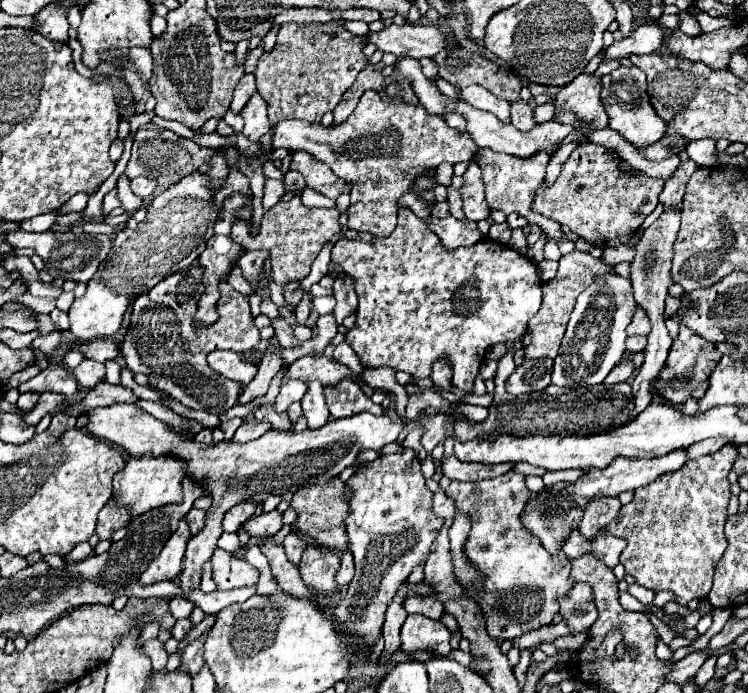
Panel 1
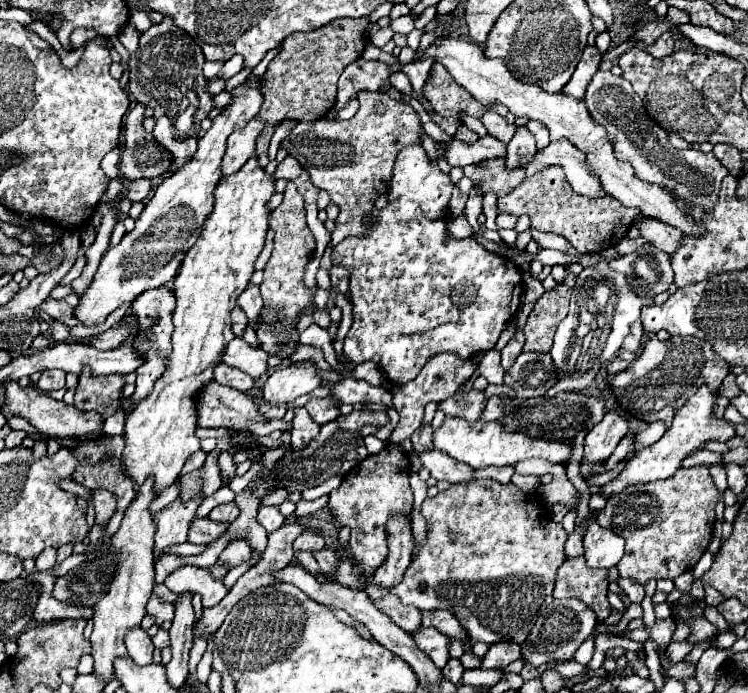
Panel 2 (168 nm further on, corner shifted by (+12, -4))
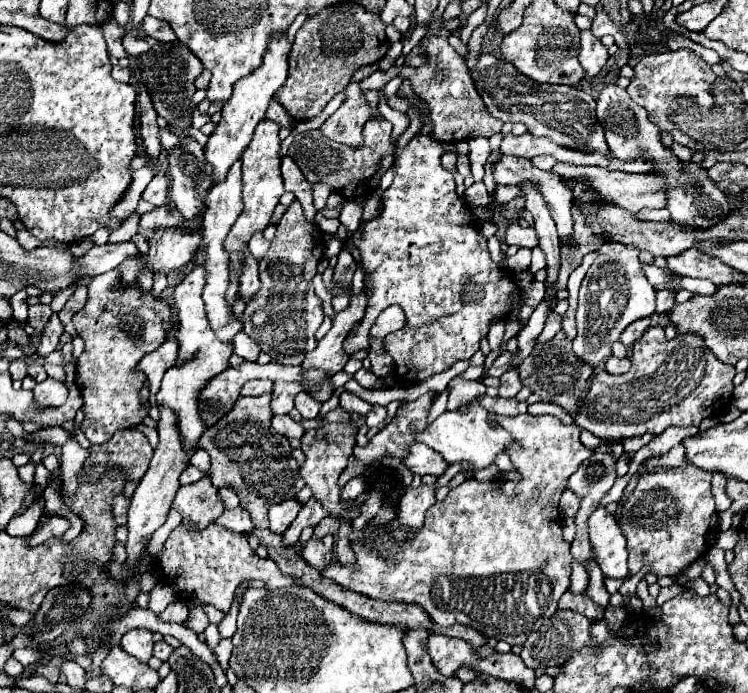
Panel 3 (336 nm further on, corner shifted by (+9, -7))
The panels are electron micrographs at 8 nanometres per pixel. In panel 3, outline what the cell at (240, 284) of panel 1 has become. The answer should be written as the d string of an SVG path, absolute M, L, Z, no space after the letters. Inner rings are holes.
M243 330L239 332L239 336L233 338L233 346L235 346L235 352L237 352L241 358L245 358L245 360L249 360L249 362L255 362L255 360L257 360L259 346L257 346Z

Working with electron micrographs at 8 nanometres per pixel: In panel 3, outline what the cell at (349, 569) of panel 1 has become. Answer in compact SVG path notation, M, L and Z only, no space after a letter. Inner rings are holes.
M325 536L325 540L309 540L301 550L301 556L309 566L323 570L333 562L333 546L333 536Z

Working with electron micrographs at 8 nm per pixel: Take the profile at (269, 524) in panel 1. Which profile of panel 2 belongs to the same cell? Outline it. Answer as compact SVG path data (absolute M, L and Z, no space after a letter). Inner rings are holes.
M262 507L258 513L258 523L264 525L268 533L276 531L284 521L286 521L286 517L280 513L278 507Z

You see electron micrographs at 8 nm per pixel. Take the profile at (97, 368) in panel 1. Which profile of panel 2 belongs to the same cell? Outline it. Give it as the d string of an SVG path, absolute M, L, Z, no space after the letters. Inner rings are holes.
M46 369L40 377L40 381L36 383L36 387L42 391L58 391L64 385L66 385L66 373L60 369Z

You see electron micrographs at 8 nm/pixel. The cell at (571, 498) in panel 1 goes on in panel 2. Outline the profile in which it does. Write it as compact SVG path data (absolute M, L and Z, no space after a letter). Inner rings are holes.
M702 385L684 405L682 409L676 411L676 417L672 421L672 427L664 433L664 437L654 443L652 447L646 447L642 451L638 451L638 455L634 459L630 459L624 467L624 471L608 485L604 485L604 493L602 497L612 497L616 493L620 493L624 487L628 485L636 485L636 483L650 483L656 479L668 479L672 477L672 473L680 467L680 463L684 461L684 457L688 457L692 451L698 451L702 447L702 443L716 439L716 441L728 441L732 437L732 427L728 425L726 419L716 419L714 417L714 401L716 395L710 393L710 389L706 385Z

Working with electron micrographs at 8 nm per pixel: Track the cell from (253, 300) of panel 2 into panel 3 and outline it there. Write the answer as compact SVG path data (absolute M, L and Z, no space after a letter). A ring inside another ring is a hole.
M247 254L247 260L245 260L245 268L241 272L241 278L239 278L239 294L241 294L241 300L245 304L251 302L251 298L255 298L257 294L257 288L261 286L261 280L259 280L259 264L257 260Z

